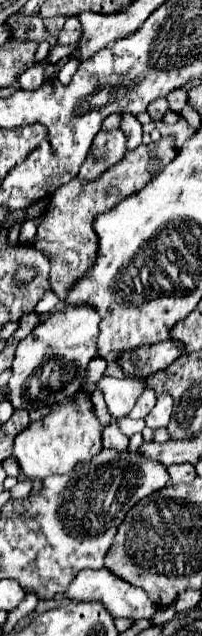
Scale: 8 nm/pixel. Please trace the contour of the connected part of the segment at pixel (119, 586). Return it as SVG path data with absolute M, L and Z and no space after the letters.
M101 568L101 570L81 570L75 580L71 582L67 594L67 598L71 600L79 600L79 602L99 602L103 604L103 608L113 616L113 618L131 618L131 620L141 620L141 618L153 618L155 614L155 604L147 598L143 588L131 586L129 582L123 582L121 578L113 576L109 570Z

